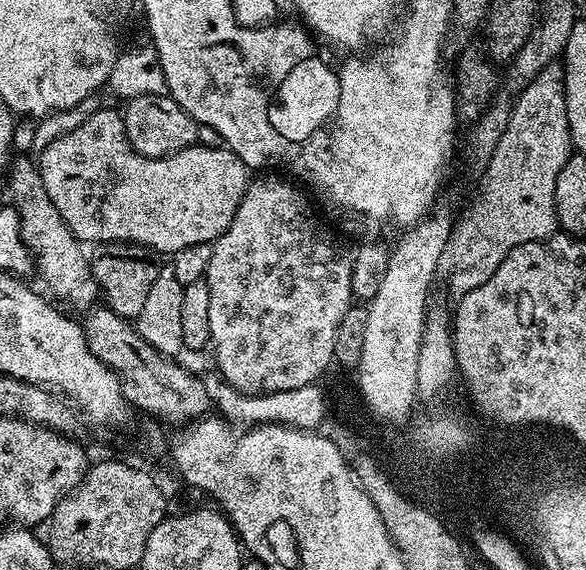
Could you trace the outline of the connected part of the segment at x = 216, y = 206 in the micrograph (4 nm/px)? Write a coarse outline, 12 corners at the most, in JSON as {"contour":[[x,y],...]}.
{"contour":[[101,107],[38,153],[81,243],[157,255],[230,227],[250,170],[197,143],[143,157]]}

